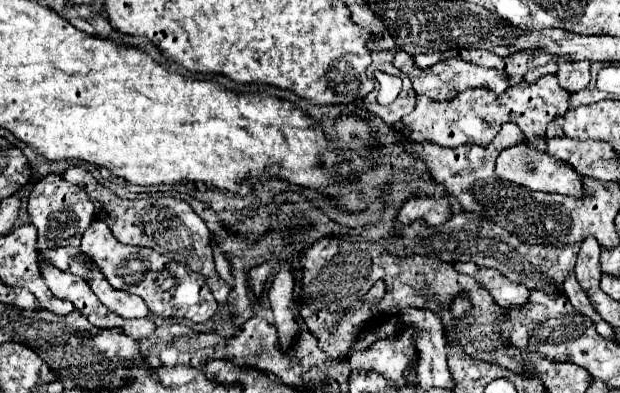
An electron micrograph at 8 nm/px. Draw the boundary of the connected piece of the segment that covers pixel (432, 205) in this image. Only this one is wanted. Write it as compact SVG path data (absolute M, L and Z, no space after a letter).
M415 197L409 199L403 209L397 215L397 227L405 227L411 225L413 221L423 221L429 227L435 225L443 225L445 219L451 217L449 213L449 201L445 197L435 199L435 197Z

